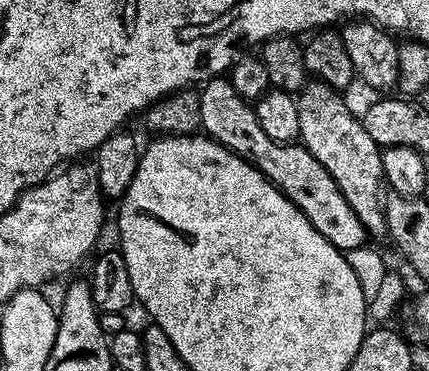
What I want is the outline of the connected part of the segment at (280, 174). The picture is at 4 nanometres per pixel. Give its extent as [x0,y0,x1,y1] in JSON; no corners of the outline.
[199,76,367,251]

